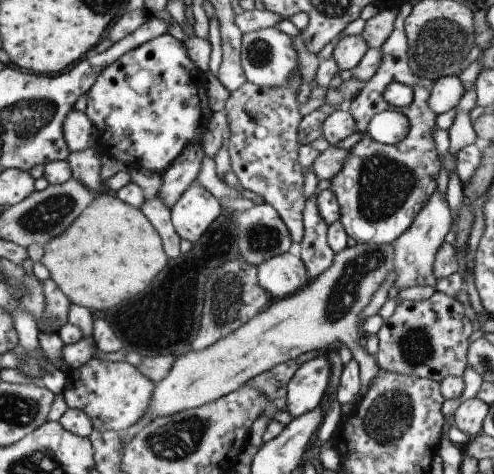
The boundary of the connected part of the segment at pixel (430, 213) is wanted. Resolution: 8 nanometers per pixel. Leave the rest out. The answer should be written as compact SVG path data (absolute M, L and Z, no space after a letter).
M436 191L427 201L424 209L415 217L411 227L402 236L390 243L393 245L395 256L393 285L396 289L400 291L406 287L420 287L420 285L435 287L433 263L438 248L444 242L443 237L451 229L451 223L449 207L439 192Z

